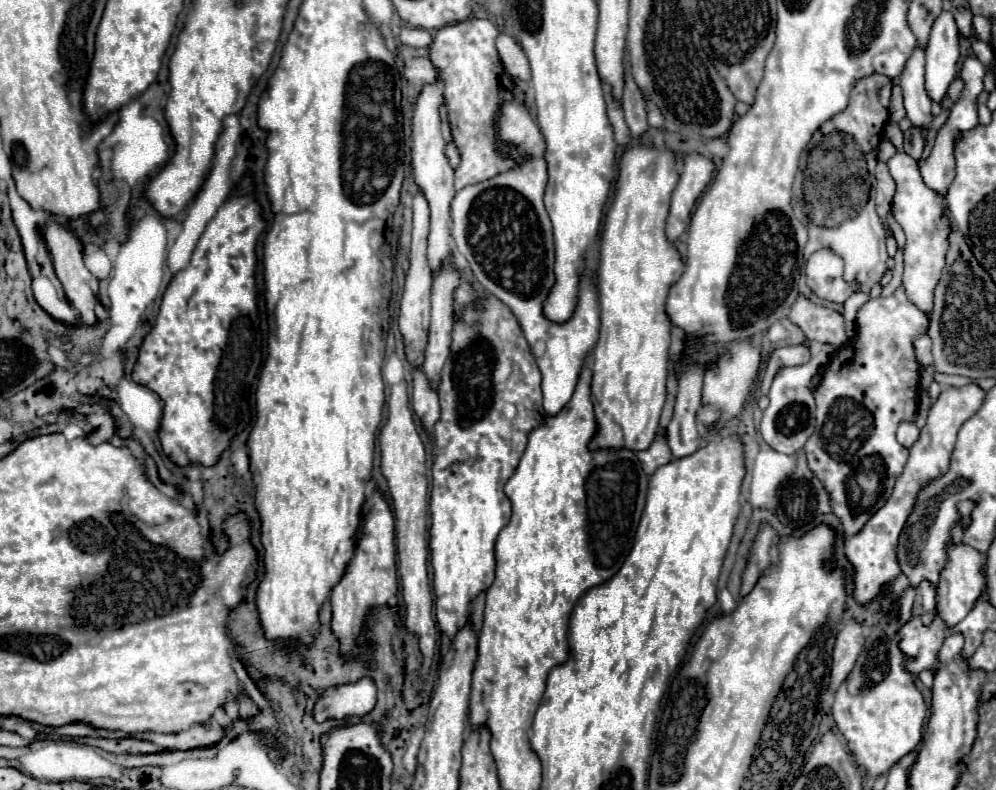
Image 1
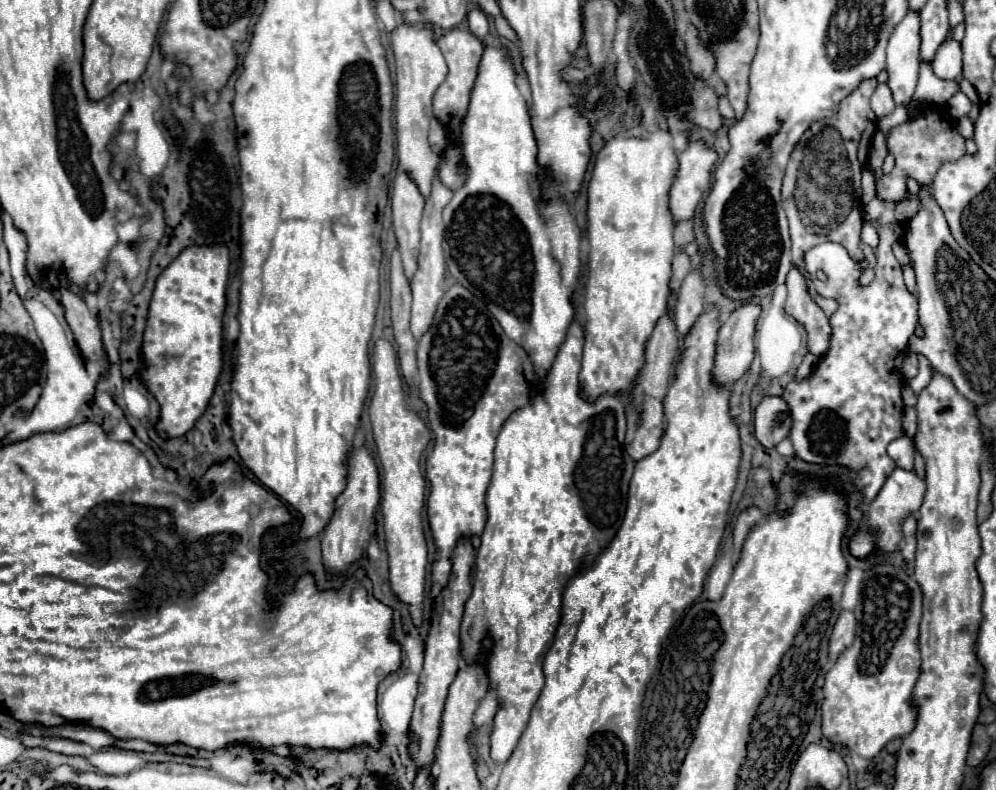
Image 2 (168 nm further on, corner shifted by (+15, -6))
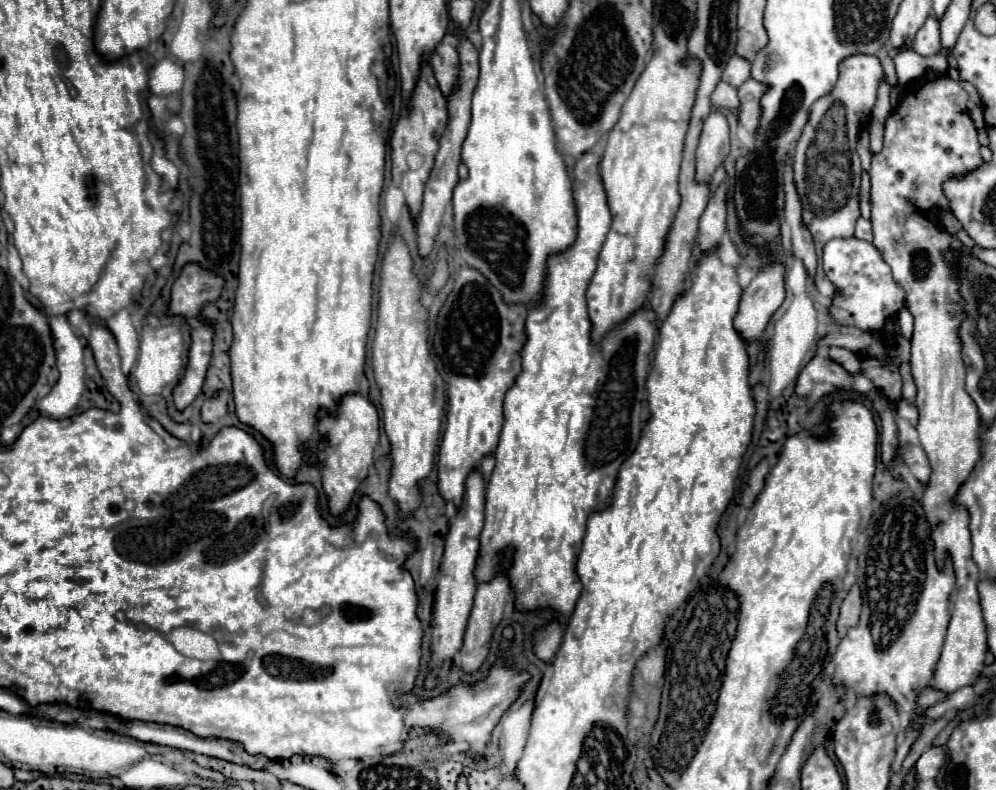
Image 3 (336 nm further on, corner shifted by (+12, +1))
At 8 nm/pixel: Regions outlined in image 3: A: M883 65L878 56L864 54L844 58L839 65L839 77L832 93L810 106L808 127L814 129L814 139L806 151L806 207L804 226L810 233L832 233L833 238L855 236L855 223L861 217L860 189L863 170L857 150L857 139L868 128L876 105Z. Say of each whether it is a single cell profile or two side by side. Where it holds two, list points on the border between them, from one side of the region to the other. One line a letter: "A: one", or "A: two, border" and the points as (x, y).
A: one

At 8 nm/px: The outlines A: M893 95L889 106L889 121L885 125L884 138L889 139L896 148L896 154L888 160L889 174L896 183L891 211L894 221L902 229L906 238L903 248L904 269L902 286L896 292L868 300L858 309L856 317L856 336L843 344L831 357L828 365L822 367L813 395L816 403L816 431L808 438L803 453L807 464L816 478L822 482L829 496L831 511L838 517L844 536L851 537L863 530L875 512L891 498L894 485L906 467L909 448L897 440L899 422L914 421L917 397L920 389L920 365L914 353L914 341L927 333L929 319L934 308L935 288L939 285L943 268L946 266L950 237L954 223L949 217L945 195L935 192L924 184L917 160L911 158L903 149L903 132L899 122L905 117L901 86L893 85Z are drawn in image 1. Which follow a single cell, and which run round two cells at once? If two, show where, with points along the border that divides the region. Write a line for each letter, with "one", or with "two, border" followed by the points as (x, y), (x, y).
A: two, border (902, 284), (907, 299), (929, 318)

